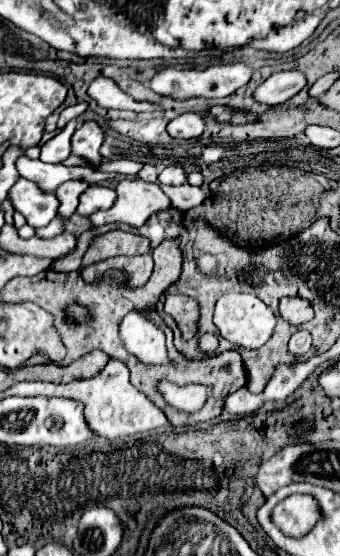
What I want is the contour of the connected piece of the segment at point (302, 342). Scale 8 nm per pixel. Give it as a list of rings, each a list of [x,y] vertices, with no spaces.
[[[298,330],[291,337],[288,344],[288,349],[292,355],[303,355],[309,351],[311,345],[311,334],[307,330]]]

